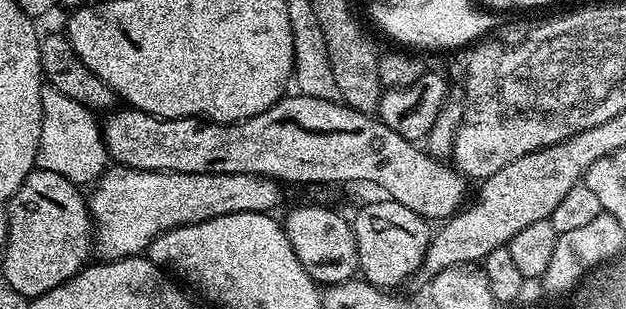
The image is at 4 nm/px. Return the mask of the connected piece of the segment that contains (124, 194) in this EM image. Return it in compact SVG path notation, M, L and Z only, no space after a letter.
M108 166L89 191L89 214L93 224L93 243L103 261L139 257L161 233L190 223L209 221L229 213L271 213L283 199L284 188L265 175L206 175L176 171L142 171L132 167Z

